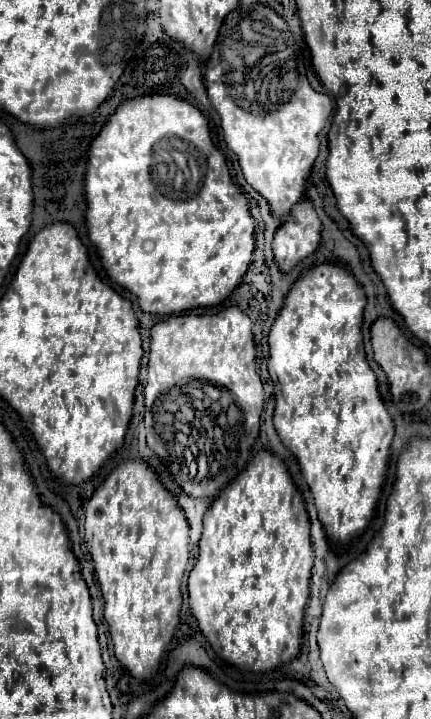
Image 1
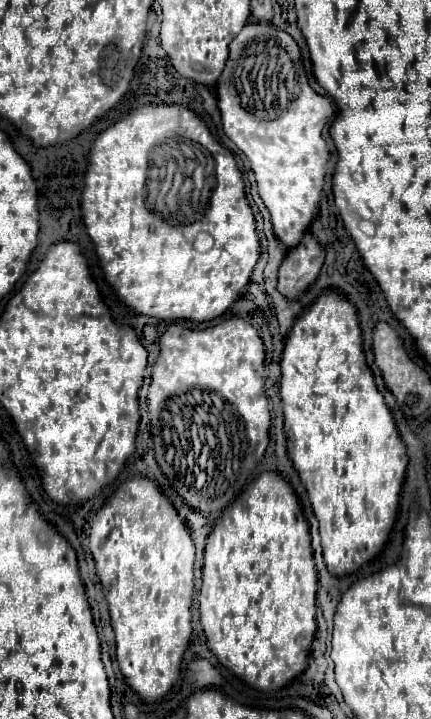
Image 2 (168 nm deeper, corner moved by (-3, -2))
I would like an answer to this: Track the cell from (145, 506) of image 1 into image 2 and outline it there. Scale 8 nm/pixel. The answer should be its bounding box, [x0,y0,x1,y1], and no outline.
[90,477,194,703]

